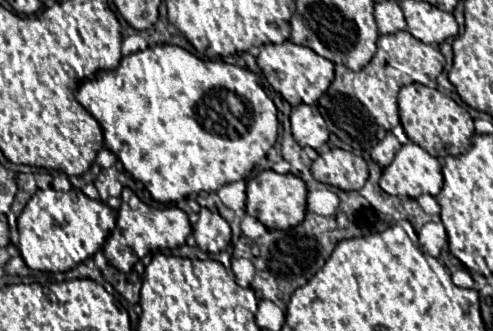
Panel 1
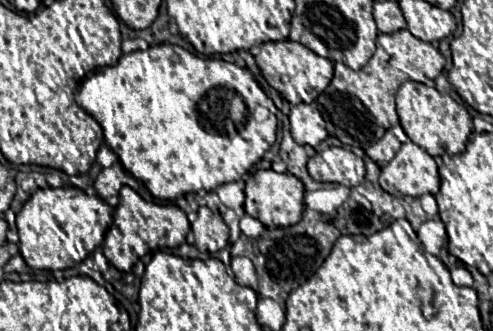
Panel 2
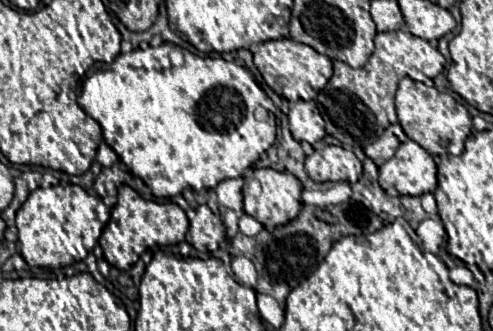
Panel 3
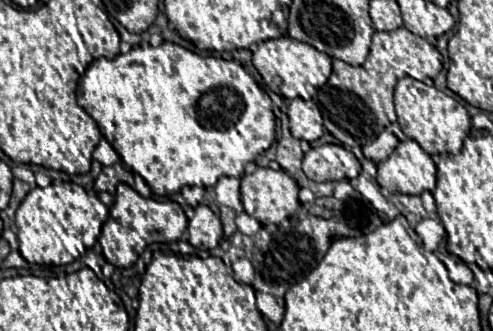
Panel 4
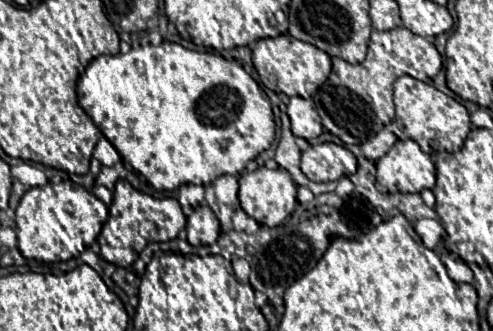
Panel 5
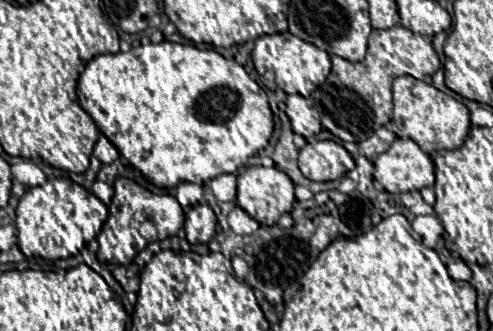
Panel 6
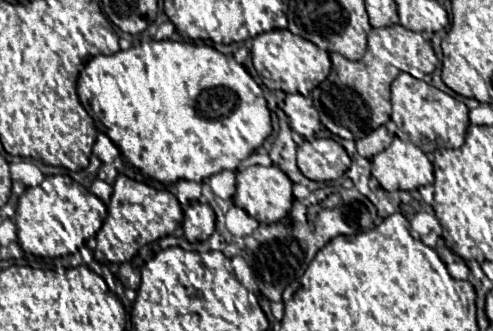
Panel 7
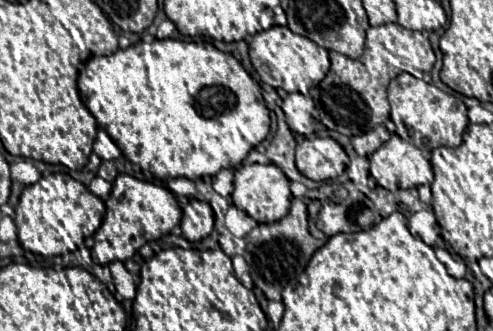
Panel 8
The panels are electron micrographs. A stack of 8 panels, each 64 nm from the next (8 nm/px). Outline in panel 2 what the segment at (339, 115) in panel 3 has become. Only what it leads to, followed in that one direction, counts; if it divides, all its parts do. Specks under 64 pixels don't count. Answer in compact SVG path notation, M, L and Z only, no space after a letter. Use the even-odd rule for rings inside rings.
M398 30L392 34L378 34L376 52L370 62L358 72L346 68L346 64L334 64L334 78L330 86L320 94L318 102L328 112L334 126L346 130L362 148L378 142L384 132L399 123L396 112L395 97L398 88L408 82L430 82L444 68L444 56L430 42L414 38L408 30Z

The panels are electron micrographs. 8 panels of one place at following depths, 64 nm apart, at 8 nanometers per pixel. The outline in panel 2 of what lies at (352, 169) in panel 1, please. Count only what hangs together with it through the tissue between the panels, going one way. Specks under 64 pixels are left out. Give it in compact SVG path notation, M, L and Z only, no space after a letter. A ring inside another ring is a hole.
M334 146L310 158L308 172L316 182L330 182L356 188L366 176L366 166L364 160L358 158L354 152Z

